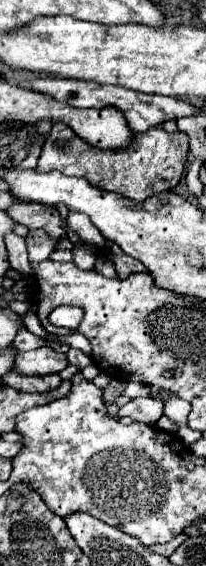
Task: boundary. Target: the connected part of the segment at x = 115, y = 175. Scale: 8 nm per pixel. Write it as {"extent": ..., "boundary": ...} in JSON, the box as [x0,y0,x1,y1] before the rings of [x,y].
{"extent":[37,122,189,202],"boundary":[[[55,122],[51,134],[43,144],[37,170],[41,172],[59,170],[65,176],[81,176],[87,178],[95,188],[125,194],[127,198],[141,202],[157,192],[165,192],[177,186],[187,162],[187,150],[189,150],[187,134],[181,132],[169,134],[161,126],[135,134],[129,148],[101,150],[81,140],[65,122]]]}

